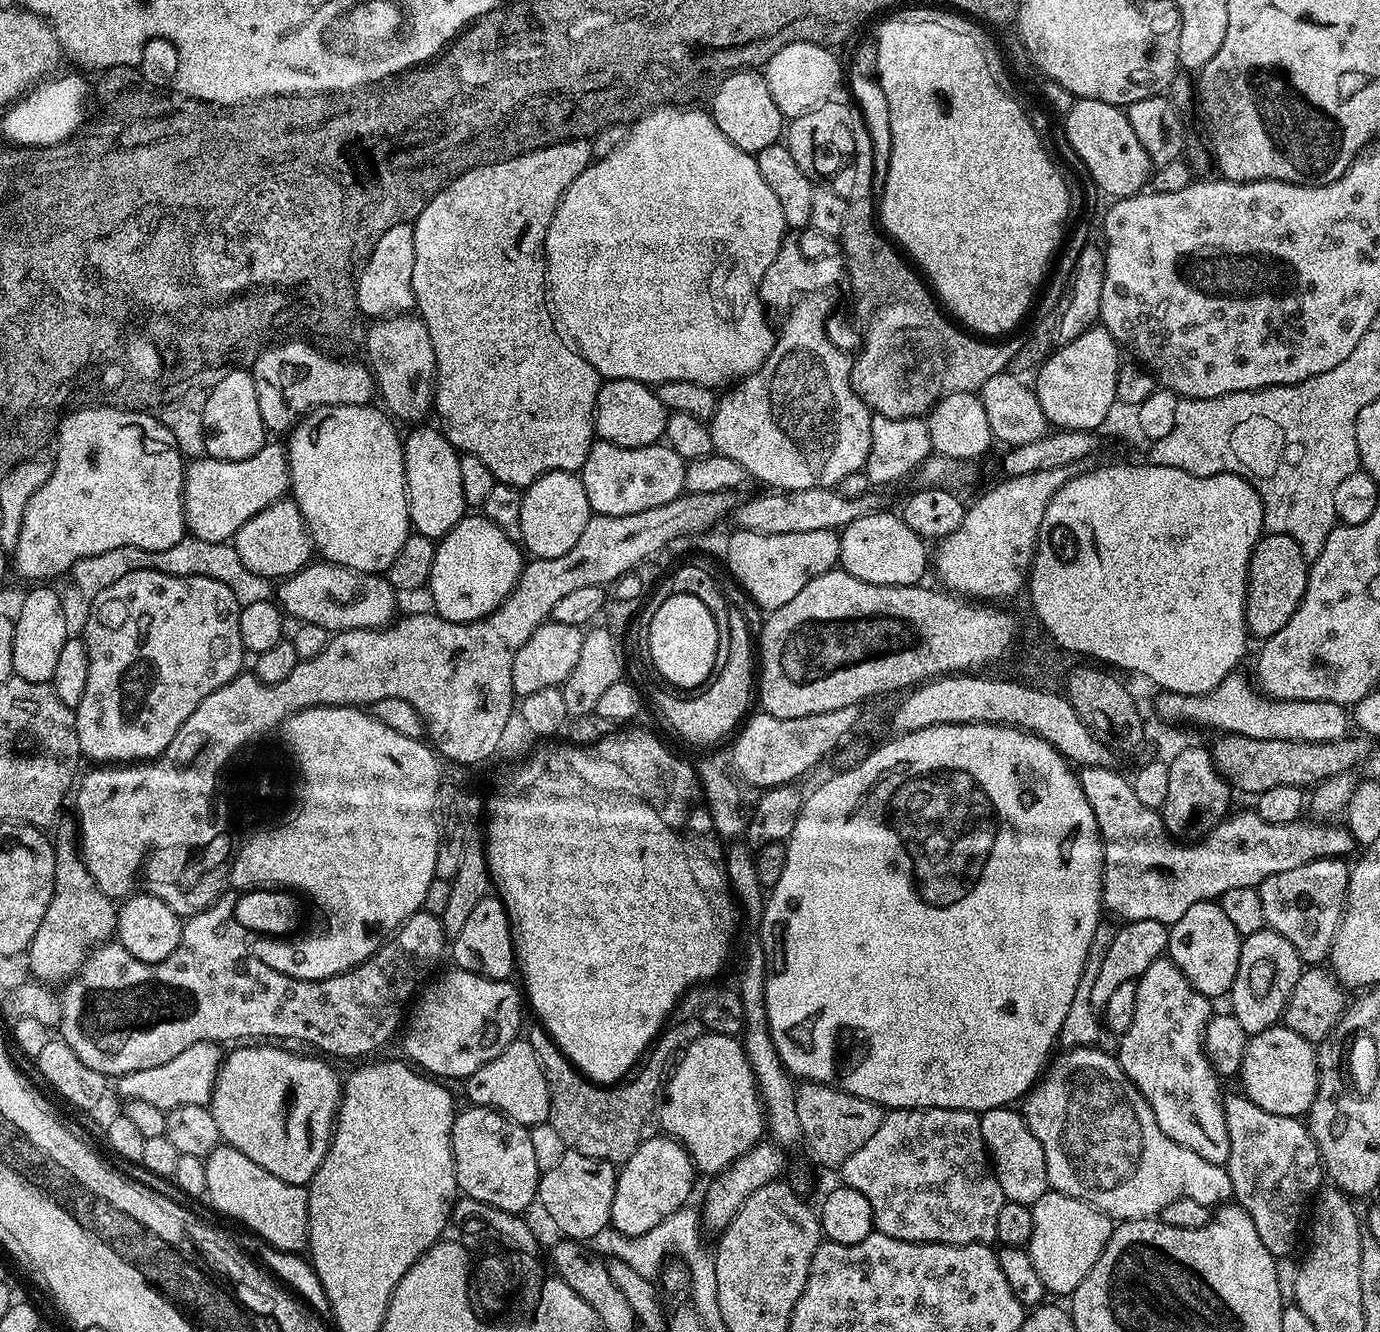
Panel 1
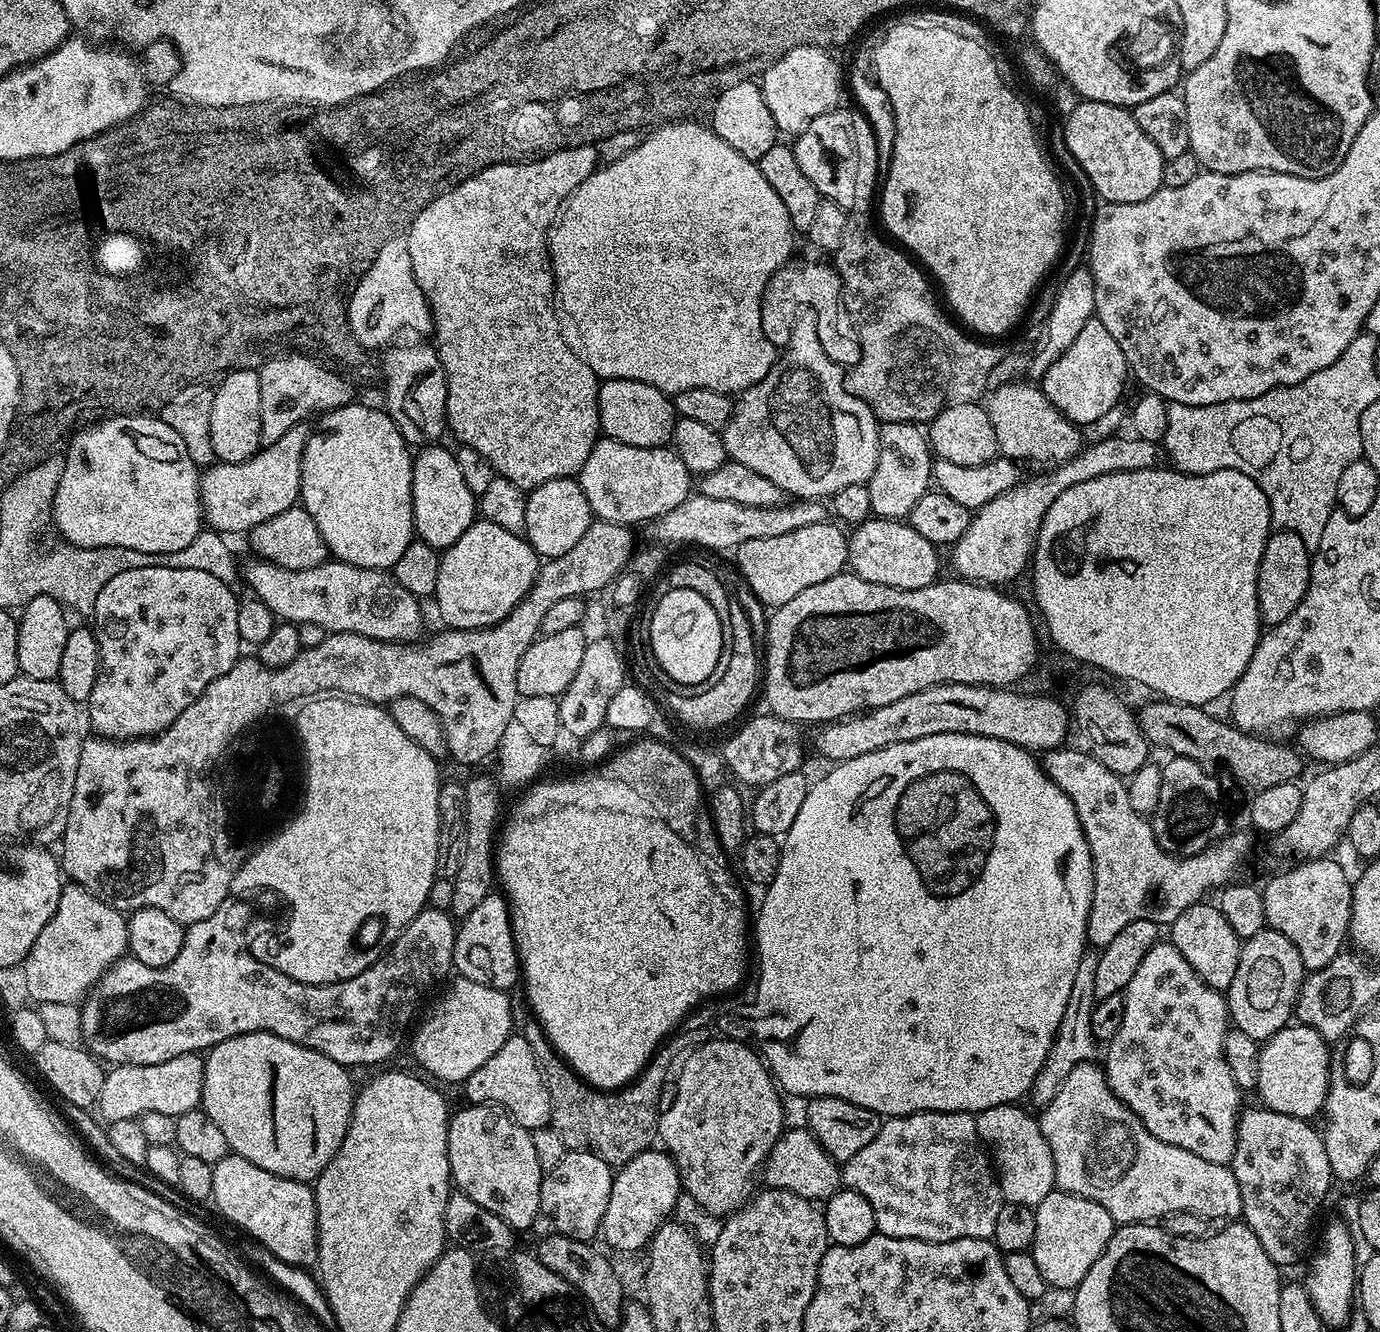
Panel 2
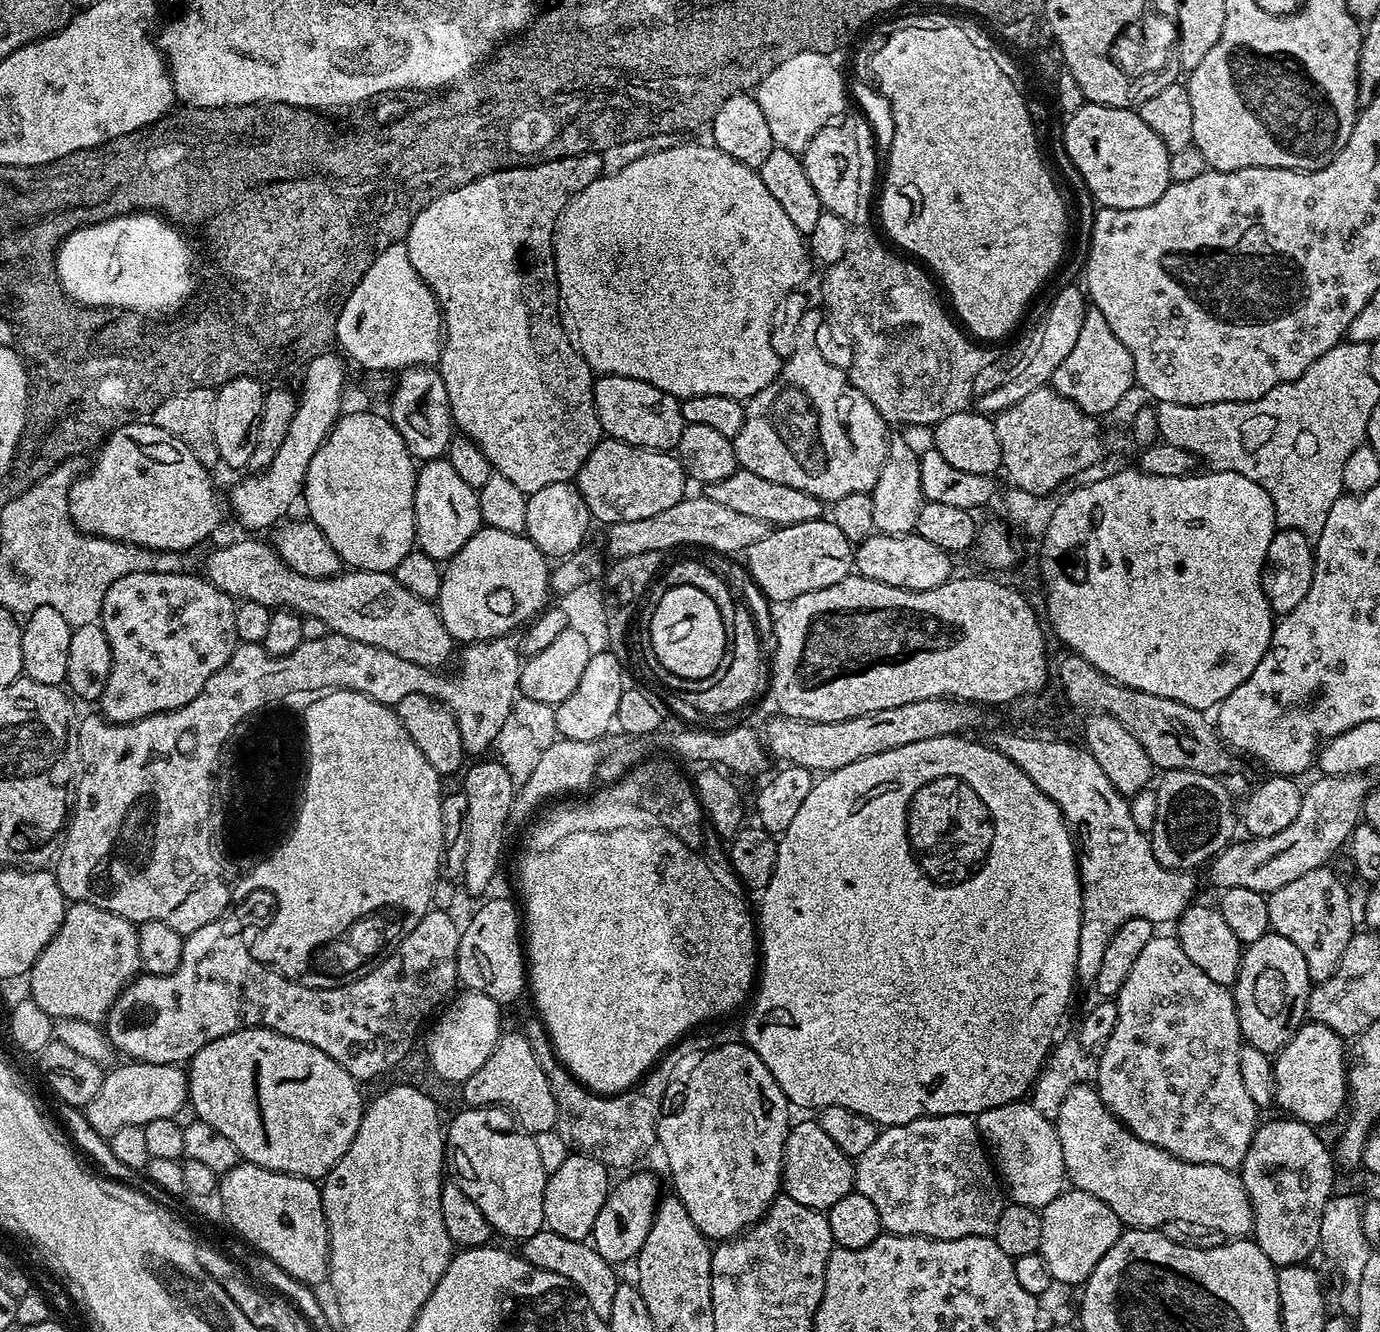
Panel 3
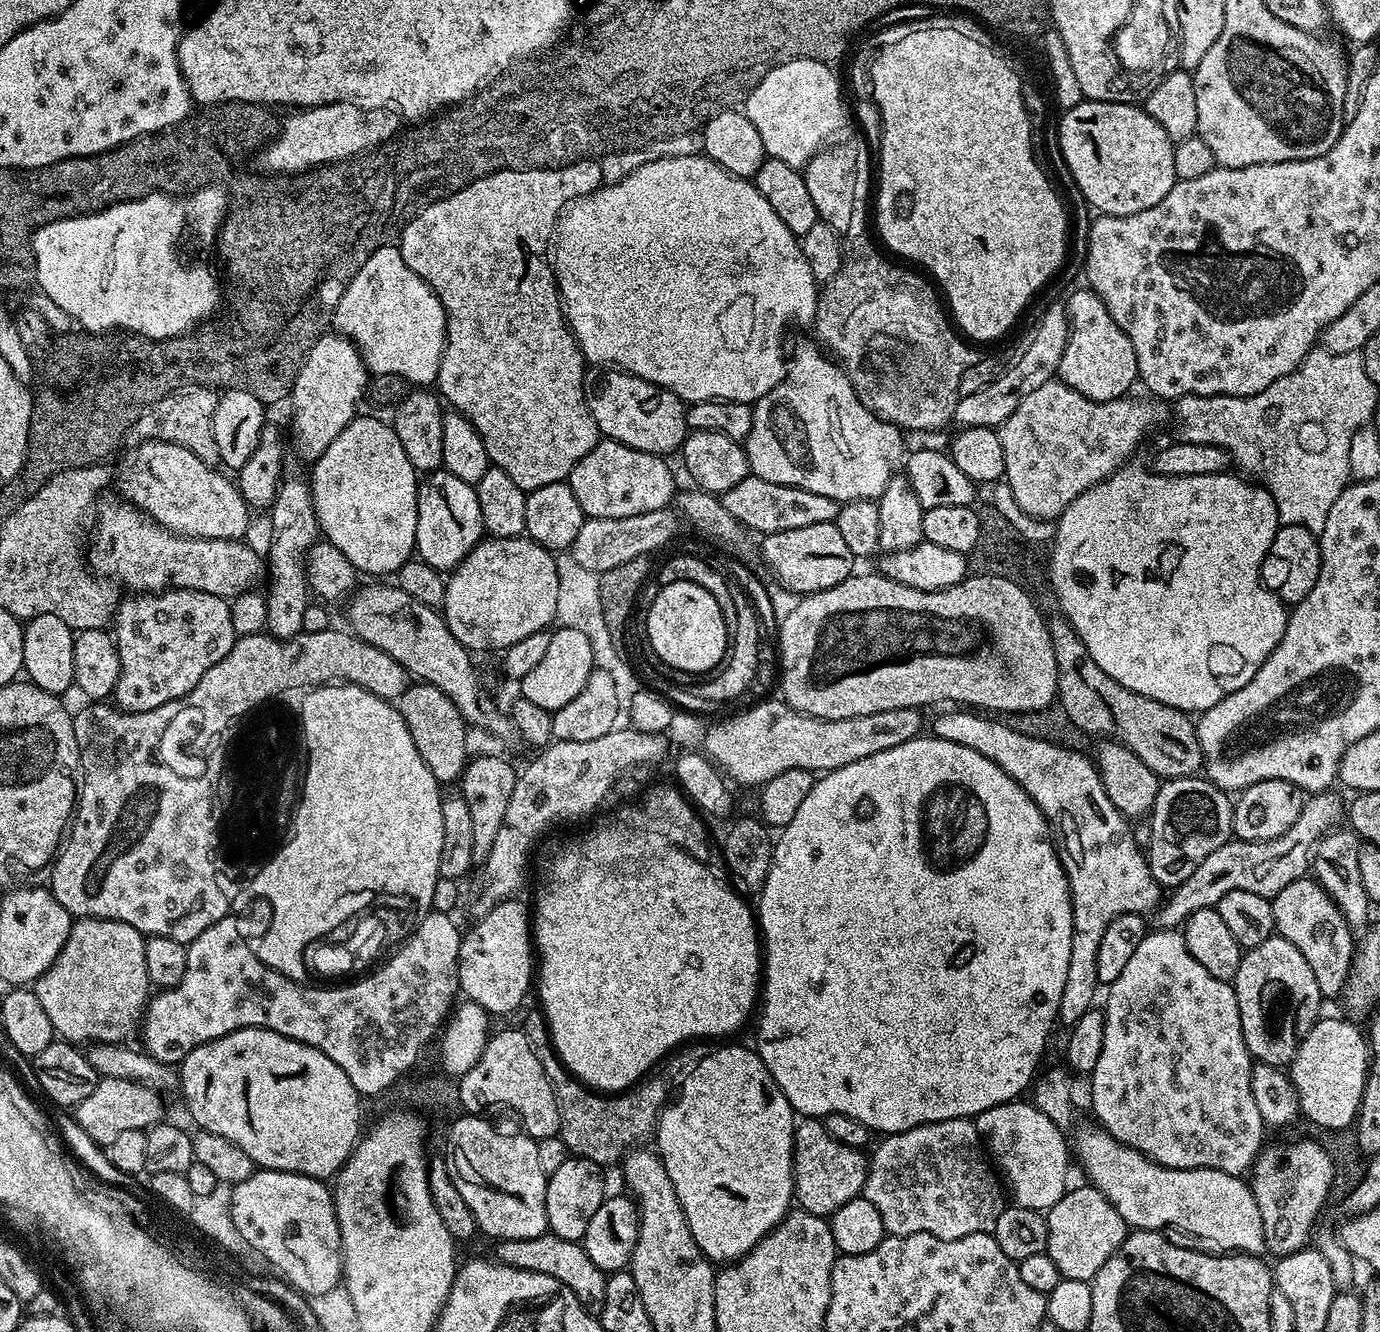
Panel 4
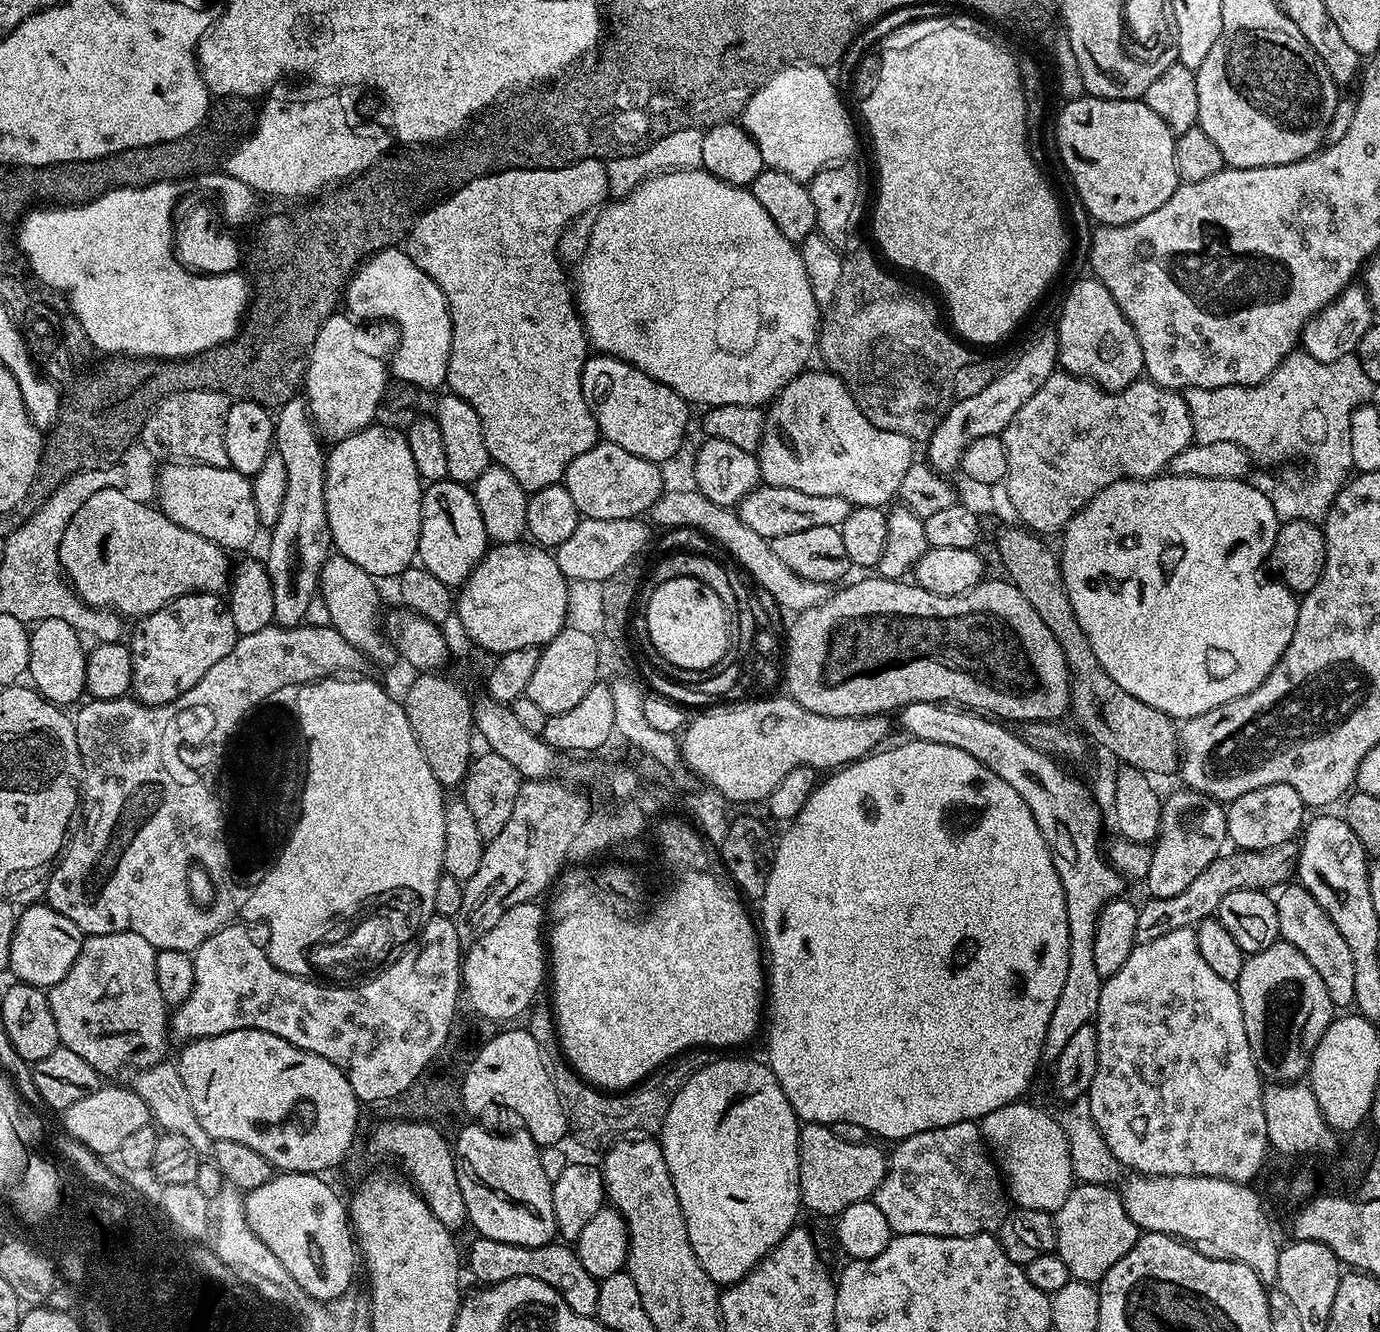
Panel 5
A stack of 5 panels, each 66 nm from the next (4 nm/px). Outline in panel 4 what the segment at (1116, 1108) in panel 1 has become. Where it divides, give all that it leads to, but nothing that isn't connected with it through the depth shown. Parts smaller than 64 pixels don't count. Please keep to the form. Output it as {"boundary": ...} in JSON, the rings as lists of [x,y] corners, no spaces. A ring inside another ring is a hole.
{"boundary":[[[1088,1124],[1080,1136],[1080,1164],[1088,1175],[1087,1183],[1098,1189],[1122,1214],[1132,1230],[1169,1230],[1181,1228],[1192,1236],[1201,1236],[1212,1244],[1221,1244],[1228,1254],[1260,1256],[1265,1251],[1262,1219],[1247,1179],[1209,1168],[1163,1168],[1146,1154],[1118,1142],[1105,1128]]]}

